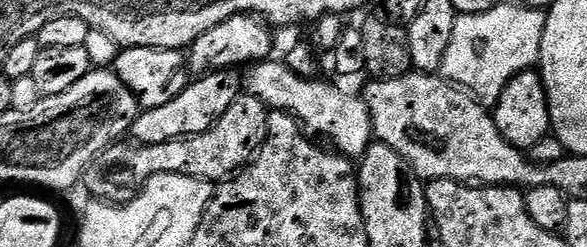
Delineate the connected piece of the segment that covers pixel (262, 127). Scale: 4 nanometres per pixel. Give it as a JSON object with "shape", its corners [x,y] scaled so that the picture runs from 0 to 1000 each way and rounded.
{"shape":[[[409,385],[354,530],[325,555],[302,555],[264,587],[237,587],[208,563],[191,583],[147,680],[143,753],[155,802],[182,822],[213,822],[242,777],[252,725],[274,700],[337,717],[376,741],[419,680],[457,555],[462,445],[434,393]]]}

